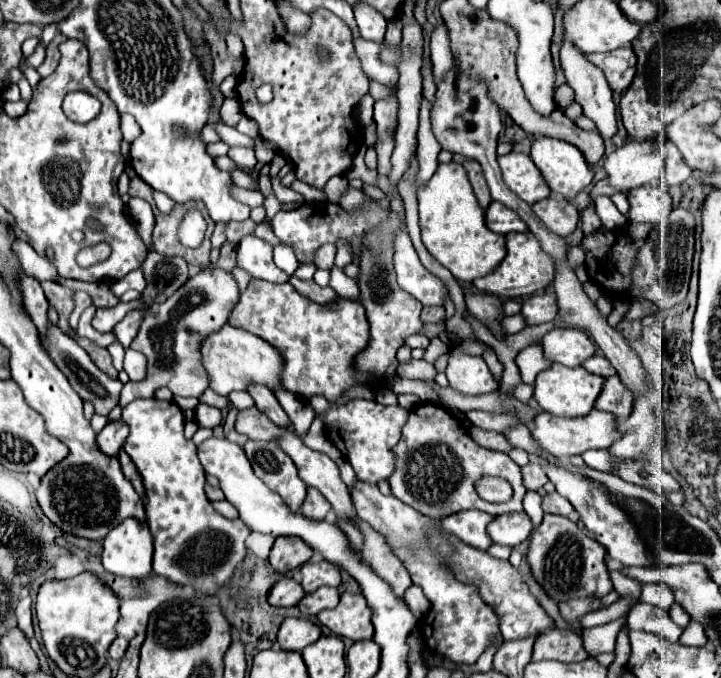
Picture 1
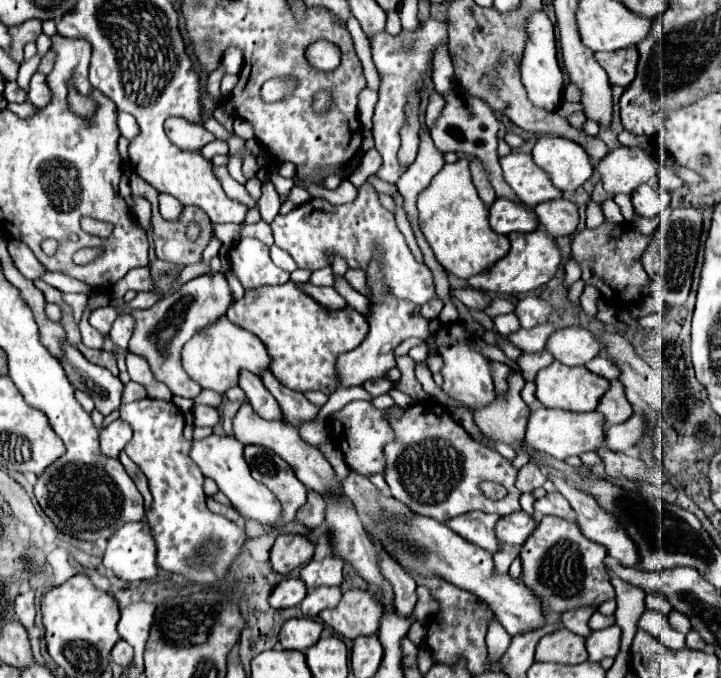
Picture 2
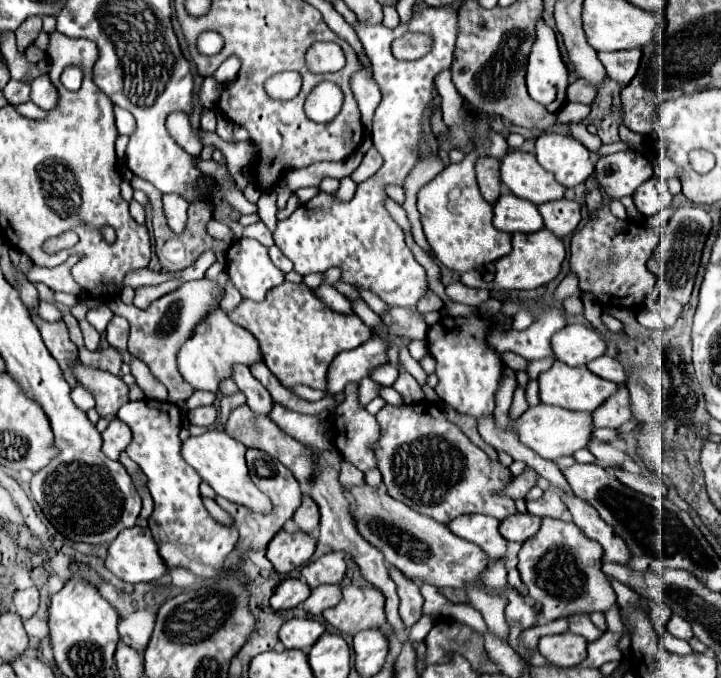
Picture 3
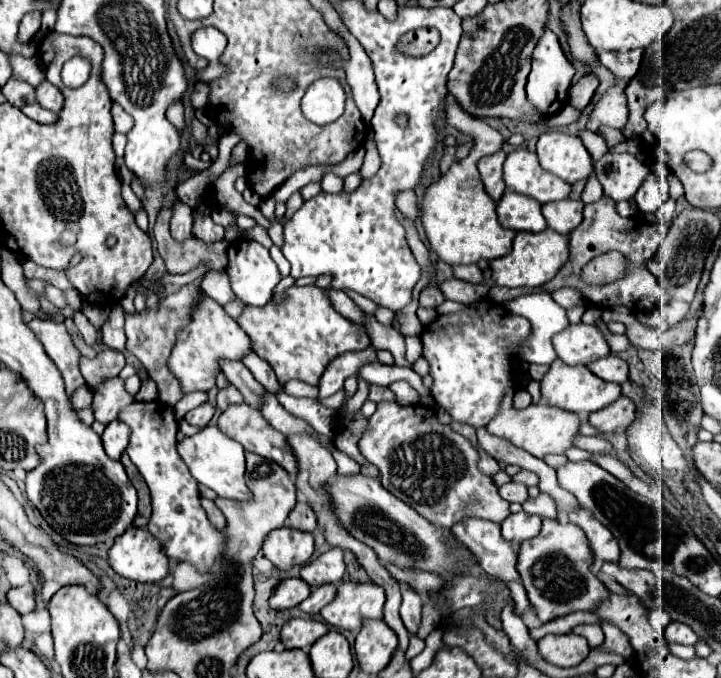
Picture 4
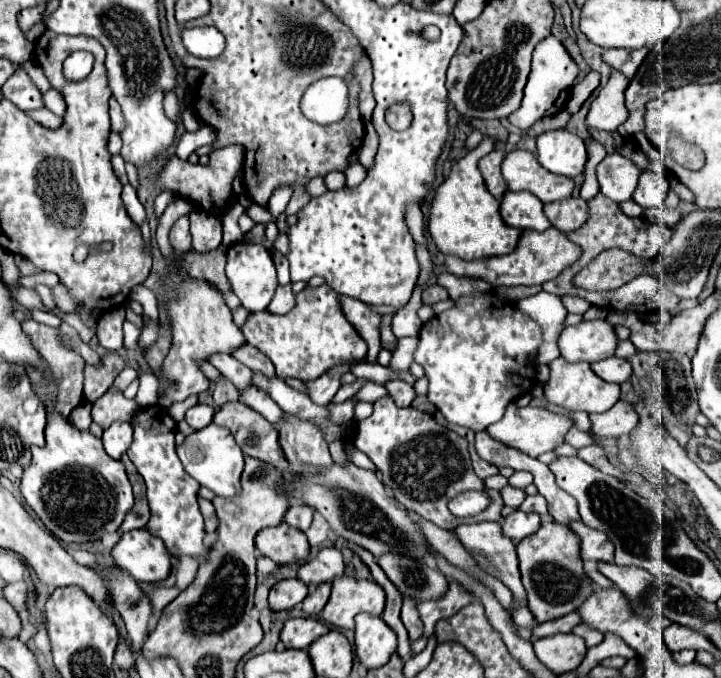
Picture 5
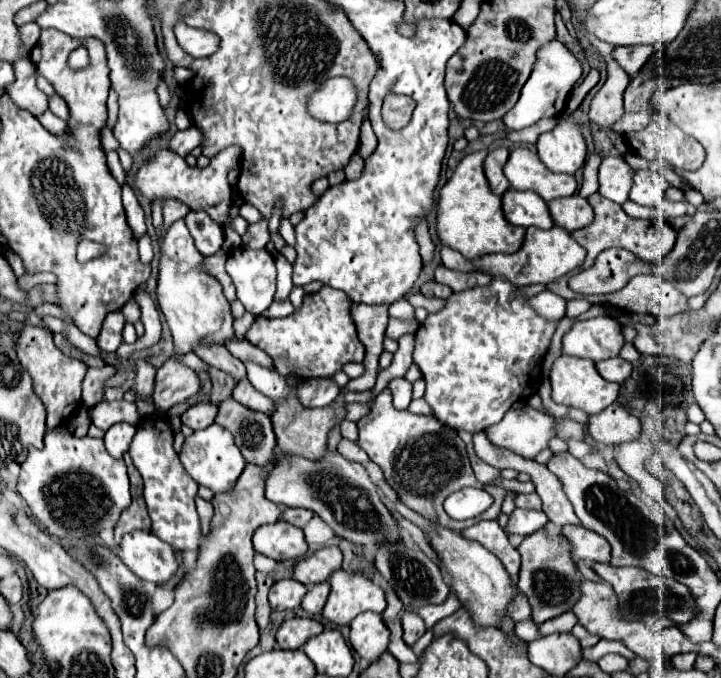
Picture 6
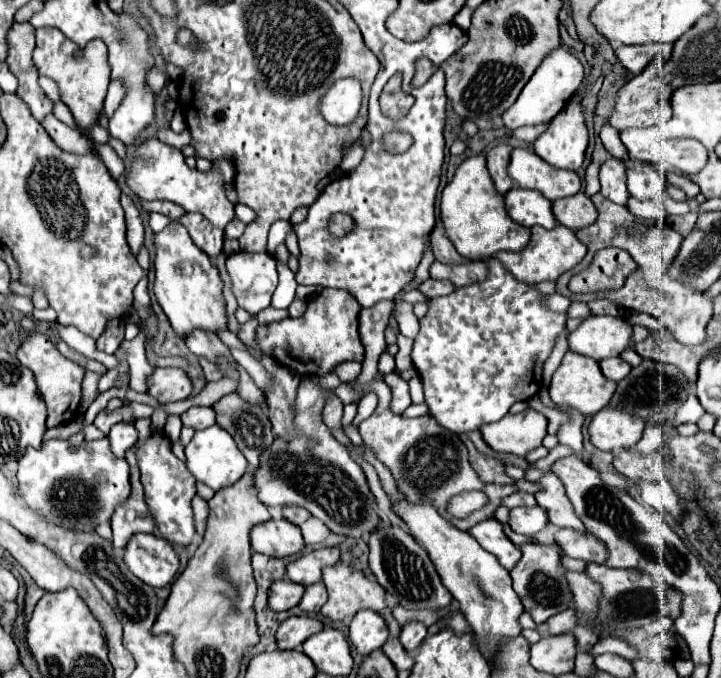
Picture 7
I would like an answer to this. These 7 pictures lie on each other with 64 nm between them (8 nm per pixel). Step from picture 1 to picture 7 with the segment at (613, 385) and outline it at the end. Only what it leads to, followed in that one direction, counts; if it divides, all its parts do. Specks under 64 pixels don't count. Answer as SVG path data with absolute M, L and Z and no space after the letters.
M604 408L592 416L588 434L596 448L612 452L616 448L628 448L642 438L644 420L628 412Z

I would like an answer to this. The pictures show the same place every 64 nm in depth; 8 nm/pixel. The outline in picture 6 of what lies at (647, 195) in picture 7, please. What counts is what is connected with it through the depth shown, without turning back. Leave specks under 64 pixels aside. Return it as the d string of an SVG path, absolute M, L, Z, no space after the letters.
M638 170L634 174L634 186L630 190L630 198L642 206L656 206L662 198L666 198L668 186L670 184L666 182L666 178L660 176L658 172Z

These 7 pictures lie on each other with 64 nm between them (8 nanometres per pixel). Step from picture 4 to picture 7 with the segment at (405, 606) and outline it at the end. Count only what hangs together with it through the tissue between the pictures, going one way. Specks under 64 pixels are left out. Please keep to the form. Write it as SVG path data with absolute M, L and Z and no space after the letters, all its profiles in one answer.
M416 620L408 622L400 634L400 642L408 652L414 652L422 644L424 638L426 638L426 626L422 622L416 622Z

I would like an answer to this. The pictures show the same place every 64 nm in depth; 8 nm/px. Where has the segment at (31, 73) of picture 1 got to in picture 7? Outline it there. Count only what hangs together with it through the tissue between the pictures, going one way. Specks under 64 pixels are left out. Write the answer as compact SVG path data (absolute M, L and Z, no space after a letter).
M62 100L54 102L54 116L56 116L58 120L62 120L64 124L72 126L72 128L78 128L78 126L76 126L76 122L74 122L74 118L72 118L72 112L68 110L68 106L66 106Z

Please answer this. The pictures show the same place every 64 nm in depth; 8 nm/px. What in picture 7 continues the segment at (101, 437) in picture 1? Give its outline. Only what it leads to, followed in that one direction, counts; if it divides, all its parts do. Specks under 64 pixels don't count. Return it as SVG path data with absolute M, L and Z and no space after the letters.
M120 422L112 426L108 440L110 440L112 454L118 458L124 458L124 452L136 444L138 430L134 428L134 422Z

